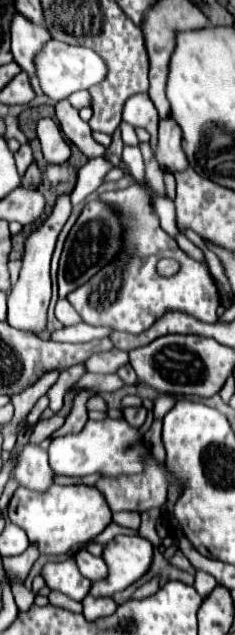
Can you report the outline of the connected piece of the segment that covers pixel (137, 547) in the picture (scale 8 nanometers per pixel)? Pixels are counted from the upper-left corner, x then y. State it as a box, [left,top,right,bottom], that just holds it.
[91,535,153,597]

